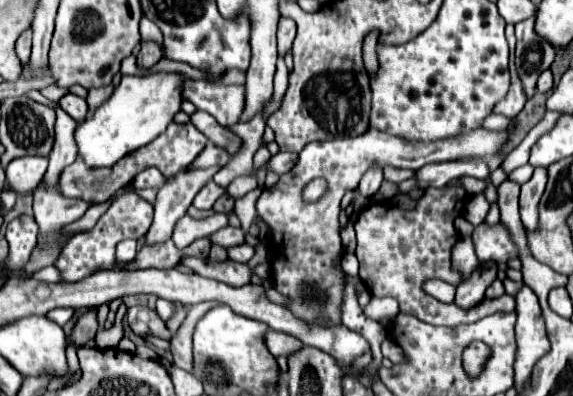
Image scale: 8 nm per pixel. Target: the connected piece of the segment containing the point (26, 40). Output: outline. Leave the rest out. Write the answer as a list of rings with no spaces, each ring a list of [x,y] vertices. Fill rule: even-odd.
[[[28,28],[22,32],[22,36],[16,42],[16,54],[22,60],[22,64],[30,58],[30,48],[32,48],[32,30]]]

